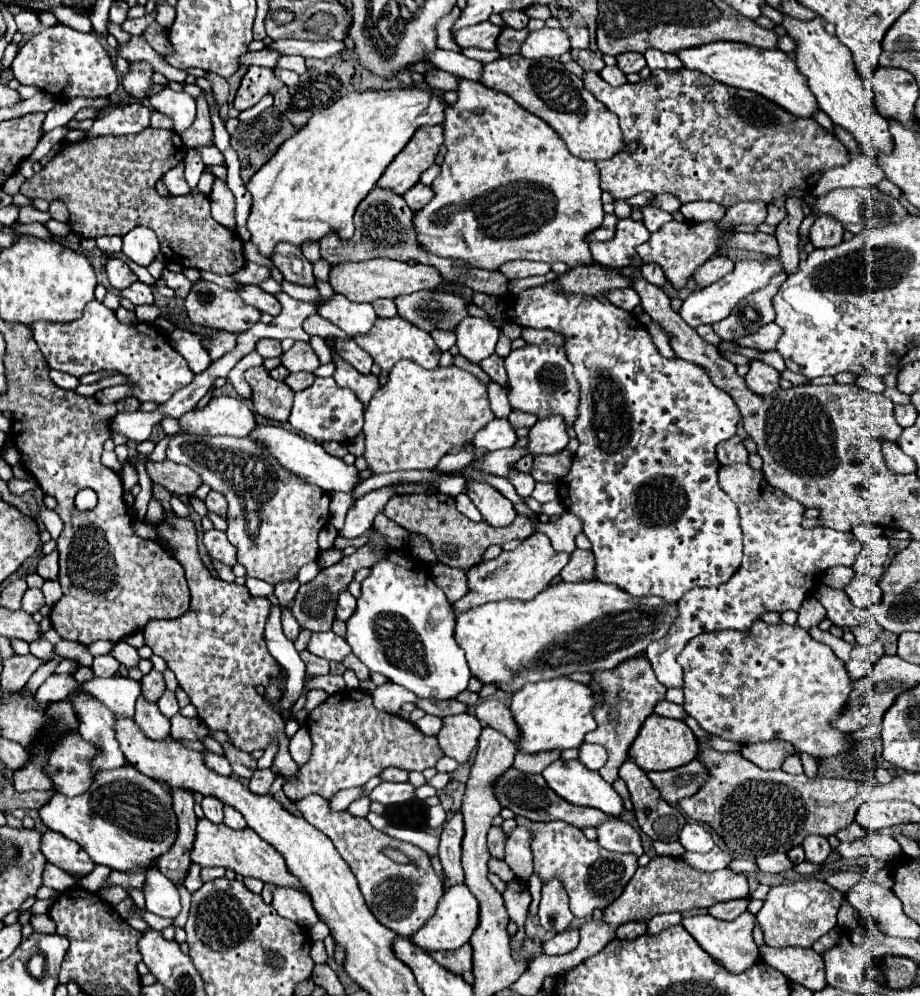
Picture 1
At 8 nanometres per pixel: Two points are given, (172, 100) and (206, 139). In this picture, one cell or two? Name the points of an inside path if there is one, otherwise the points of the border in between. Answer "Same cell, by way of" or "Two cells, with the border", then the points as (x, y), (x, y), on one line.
Two cells, with the border (180, 134), (182, 133), (182, 131), (189, 129), (190, 125), (192, 125), (192, 123), (194, 123), (194, 121), (196, 120), (196, 100)

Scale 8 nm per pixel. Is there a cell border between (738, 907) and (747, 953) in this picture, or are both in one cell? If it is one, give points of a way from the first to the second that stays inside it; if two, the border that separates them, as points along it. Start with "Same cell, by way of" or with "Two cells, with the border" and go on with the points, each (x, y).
Two cells, with the border (707, 913), (714, 917), (714, 919), (730, 922), (734, 921), (734, 919), (737, 919), (740, 915), (742, 915), (742, 913), (747, 912)

